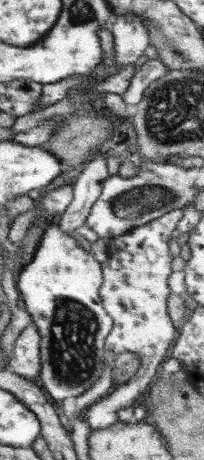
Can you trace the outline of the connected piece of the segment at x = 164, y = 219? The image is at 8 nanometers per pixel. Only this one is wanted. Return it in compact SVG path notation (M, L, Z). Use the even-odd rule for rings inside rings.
M174 210L138 227L128 235L120 235L107 240L110 249L108 259L101 263L103 266L104 284L101 288L102 302L109 315L113 318L114 329L108 335L105 345L117 355L123 352L136 353L141 358L141 367L133 378L98 399L88 407L87 424L91 431L111 427L118 422L118 410L134 407L138 396L148 392L148 389L160 375L160 366L176 339L176 324L168 316L168 296L172 271L172 252L170 238L174 234L185 211Z

